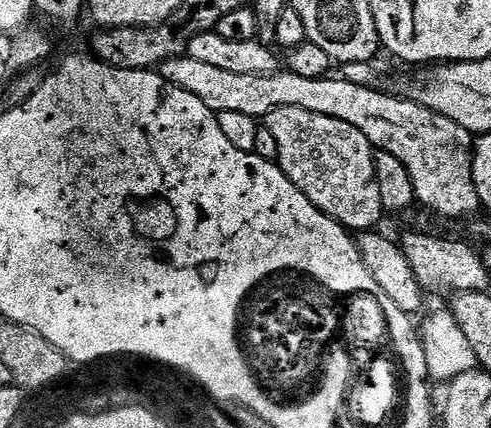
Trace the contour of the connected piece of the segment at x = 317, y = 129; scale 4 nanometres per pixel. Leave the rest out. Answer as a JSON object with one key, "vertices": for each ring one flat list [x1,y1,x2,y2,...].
{"vertices":[[280,107,264,116,263,126,271,129,275,145,279,145,275,160,277,166,301,190,302,195,306,195,309,202,314,203,317,210,353,233,371,231,378,226,377,222,383,216,385,206,377,188,373,160,375,149,369,144,367,137,363,137,363,133,355,129,355,125,347,125,347,121,339,121,335,117,323,117,323,113,311,113,311,109]]}

